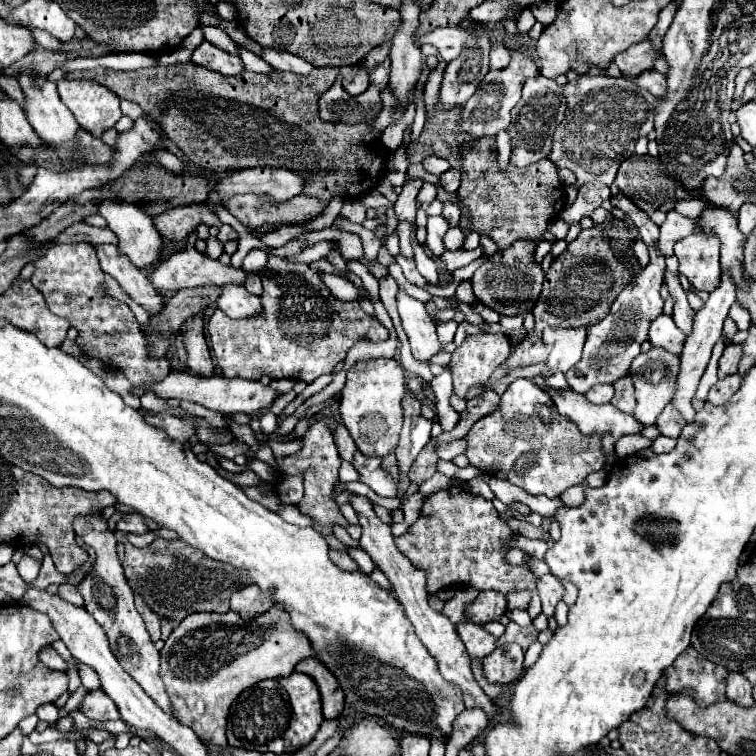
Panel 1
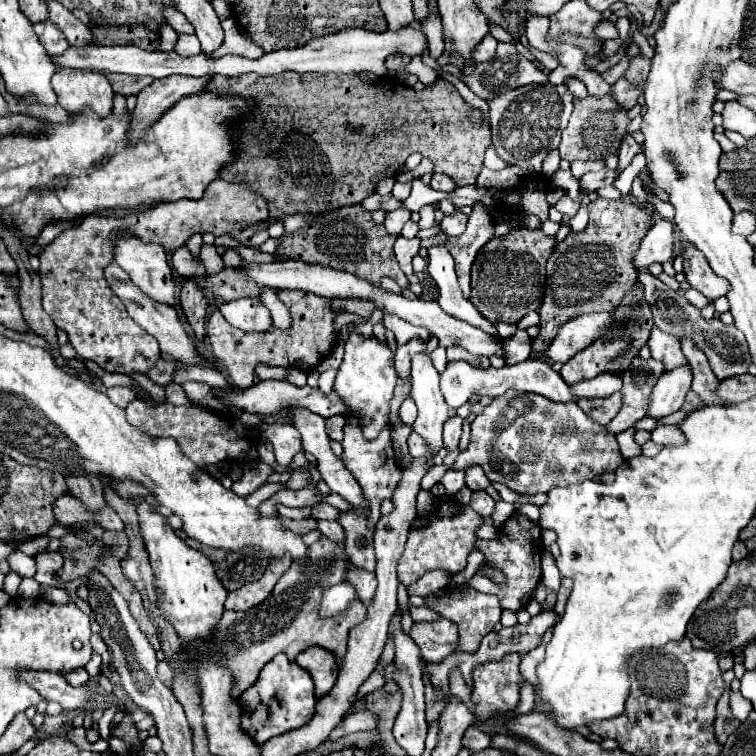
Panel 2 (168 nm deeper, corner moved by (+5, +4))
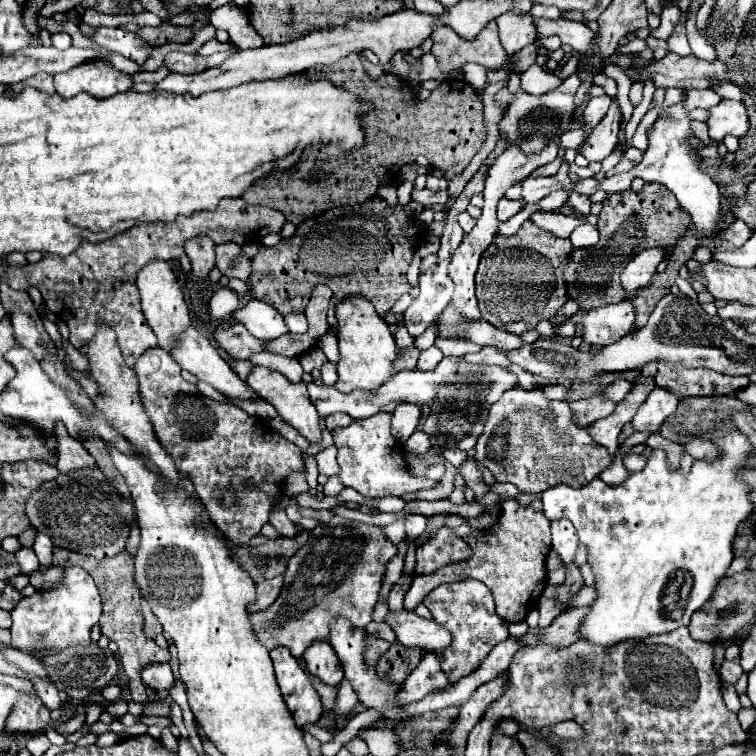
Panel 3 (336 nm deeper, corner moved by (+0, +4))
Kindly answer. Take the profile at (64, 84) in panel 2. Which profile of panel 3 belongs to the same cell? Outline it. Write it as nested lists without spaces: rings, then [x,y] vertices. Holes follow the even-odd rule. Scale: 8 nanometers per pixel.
[[[87,61],[71,71],[55,75],[55,89],[61,97],[73,97],[81,91],[105,99],[121,91],[129,91],[133,79],[127,73],[119,73],[109,61]]]

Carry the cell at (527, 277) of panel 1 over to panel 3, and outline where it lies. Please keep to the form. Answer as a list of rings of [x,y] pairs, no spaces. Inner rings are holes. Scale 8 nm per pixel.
[[[525,221],[511,237],[497,235],[483,253],[475,277],[481,317],[493,327],[515,335],[535,329],[539,321],[553,317],[569,299],[563,269],[571,253],[573,247],[569,239],[541,231],[531,221]]]

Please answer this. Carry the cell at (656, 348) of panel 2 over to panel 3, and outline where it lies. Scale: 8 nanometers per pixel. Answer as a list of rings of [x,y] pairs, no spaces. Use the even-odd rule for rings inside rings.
[[[659,361],[655,385],[671,389],[679,399],[693,395],[731,395],[749,385],[749,377],[731,377],[711,369],[683,369]]]

